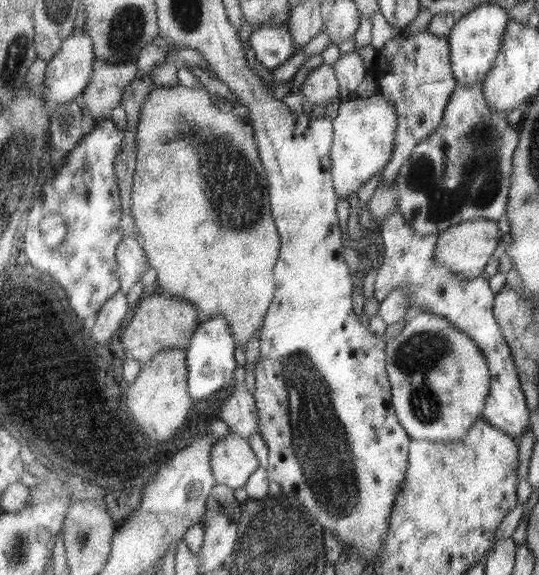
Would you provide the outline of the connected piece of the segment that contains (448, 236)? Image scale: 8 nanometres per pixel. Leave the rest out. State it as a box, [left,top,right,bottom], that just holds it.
[435,219,502,279]

